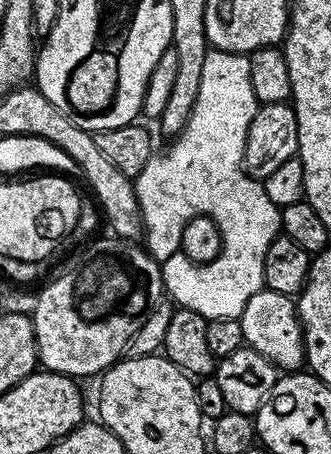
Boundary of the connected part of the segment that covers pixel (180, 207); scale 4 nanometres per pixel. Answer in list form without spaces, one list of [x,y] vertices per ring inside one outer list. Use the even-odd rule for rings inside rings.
[[[209,50],[202,66],[202,86],[198,86],[198,98],[186,126],[180,131],[180,135],[169,143],[172,145],[161,156],[160,153],[152,155],[142,174],[134,178],[136,197],[144,223],[142,244],[157,261],[165,262],[164,260],[170,259],[172,255],[177,255],[182,230],[186,230],[186,222],[196,216],[209,216],[218,226],[224,243],[218,258],[214,258],[211,264],[189,263],[188,273],[184,276],[184,288],[180,284],[172,283],[166,288],[167,295],[172,295],[173,301],[180,300],[176,301],[179,307],[194,310],[207,316],[209,320],[238,318],[242,315],[246,302],[250,302],[252,295],[264,288],[266,250],[270,250],[270,242],[274,242],[282,232],[280,209],[274,202],[270,202],[270,198],[266,198],[263,183],[244,171],[246,134],[250,130],[250,122],[257,107],[254,86],[250,86],[248,56],[238,52]]]

